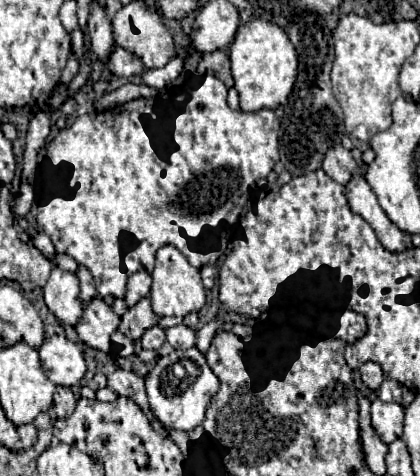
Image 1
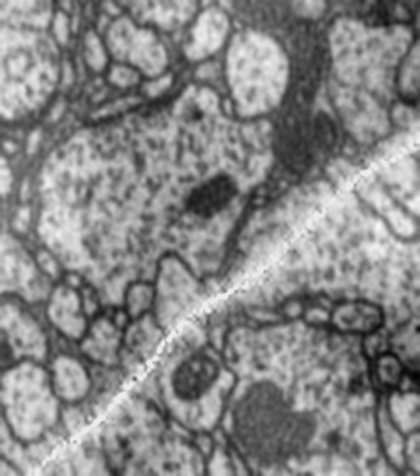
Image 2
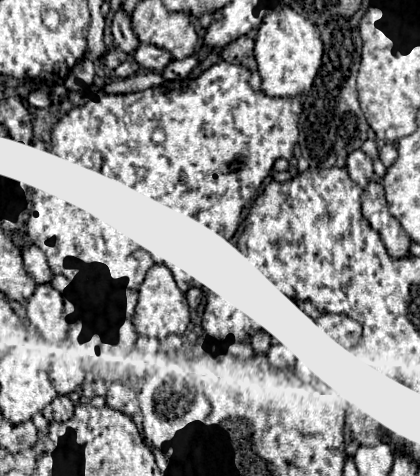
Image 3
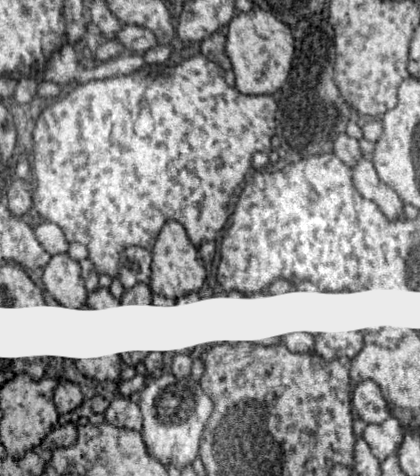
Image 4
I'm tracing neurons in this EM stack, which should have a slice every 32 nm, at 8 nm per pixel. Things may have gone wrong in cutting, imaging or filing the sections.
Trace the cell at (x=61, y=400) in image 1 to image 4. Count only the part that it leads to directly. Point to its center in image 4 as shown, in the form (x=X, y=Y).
(x=65, y=436)

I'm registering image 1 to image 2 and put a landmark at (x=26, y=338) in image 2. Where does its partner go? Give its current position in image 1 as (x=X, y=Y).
(x=22, y=323)

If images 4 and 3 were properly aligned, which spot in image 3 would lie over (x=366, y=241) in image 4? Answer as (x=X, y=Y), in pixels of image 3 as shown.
(x=367, y=272)

